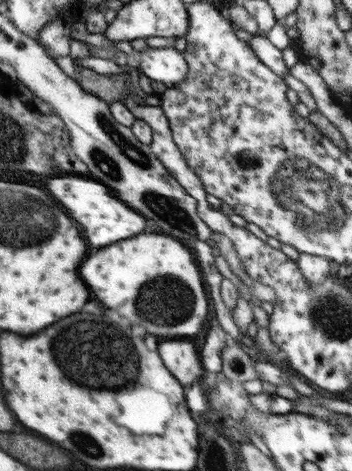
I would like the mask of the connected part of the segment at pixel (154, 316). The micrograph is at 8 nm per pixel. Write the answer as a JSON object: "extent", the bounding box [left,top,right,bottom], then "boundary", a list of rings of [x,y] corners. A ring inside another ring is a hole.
{"extent":[81,233,209,335],"boundary":[[[141,233],[133,239],[103,247],[83,261],[81,277],[103,305],[121,309],[123,317],[131,319],[135,325],[143,325],[153,335],[197,335],[207,323],[209,301],[203,273],[191,257],[191,251],[177,238]]]}

